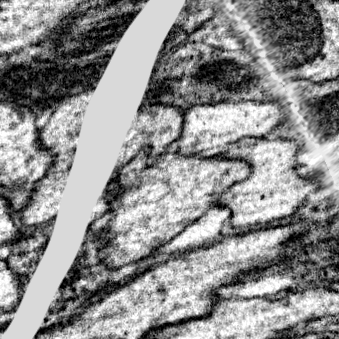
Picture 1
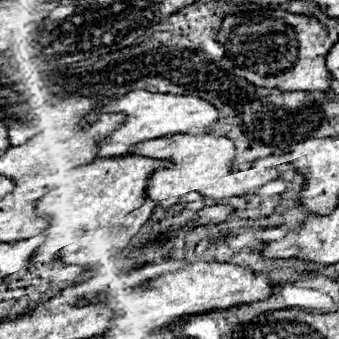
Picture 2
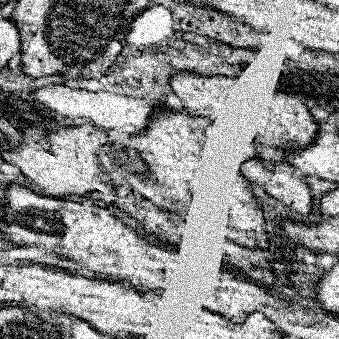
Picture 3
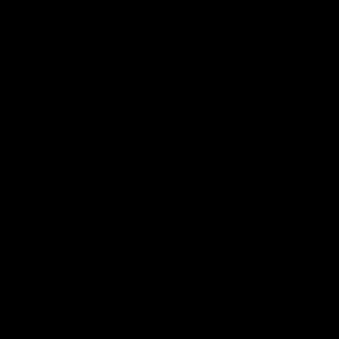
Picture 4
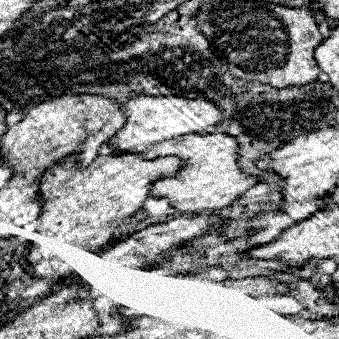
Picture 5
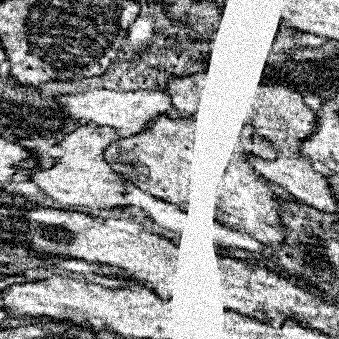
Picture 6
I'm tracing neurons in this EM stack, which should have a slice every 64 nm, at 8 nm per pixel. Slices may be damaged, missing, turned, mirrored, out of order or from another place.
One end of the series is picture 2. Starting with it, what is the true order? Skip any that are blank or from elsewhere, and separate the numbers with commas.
2, 5, 1, 6, 3

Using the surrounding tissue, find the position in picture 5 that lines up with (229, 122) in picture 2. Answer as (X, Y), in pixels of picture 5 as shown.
(224, 125)

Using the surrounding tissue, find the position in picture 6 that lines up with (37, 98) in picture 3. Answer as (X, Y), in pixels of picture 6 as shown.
(42, 101)

